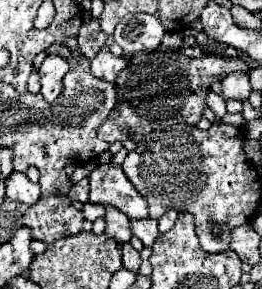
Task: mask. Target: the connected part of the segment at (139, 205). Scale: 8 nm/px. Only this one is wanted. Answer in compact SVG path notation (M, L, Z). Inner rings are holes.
M100 164L96 166L90 176L90 204L112 206L126 214L130 220L148 218L148 204L146 198L136 192L132 182L122 174L120 166Z

